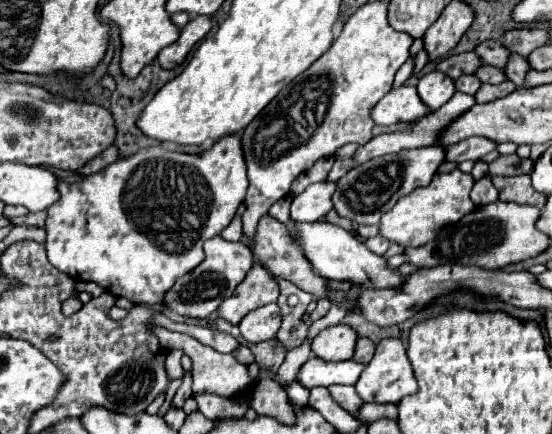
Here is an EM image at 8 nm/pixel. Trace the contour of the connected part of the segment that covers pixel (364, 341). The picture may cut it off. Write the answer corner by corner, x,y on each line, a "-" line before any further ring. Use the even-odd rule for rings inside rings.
358,338
356,342
356,352
352,360
358,360
360,364
368,364
376,352
376,344
370,338

